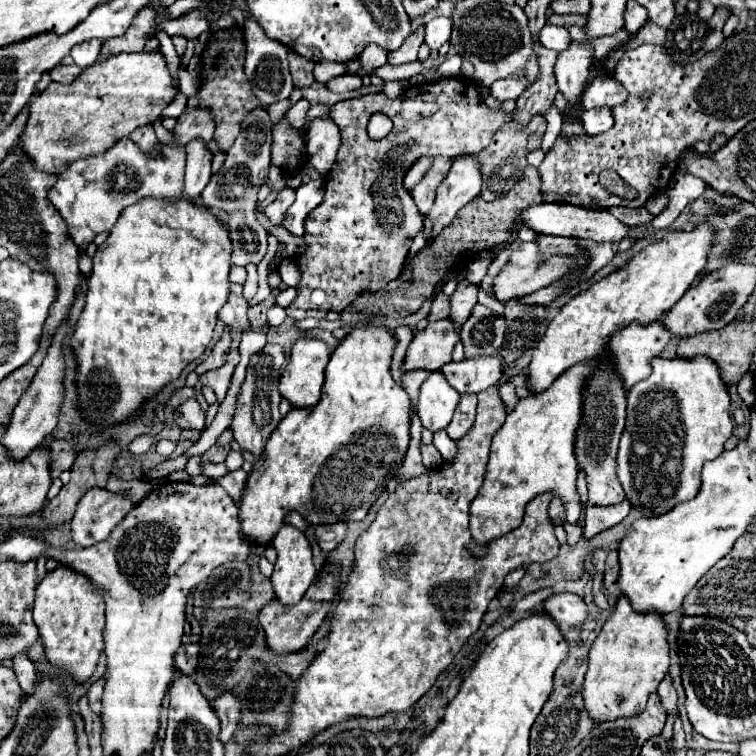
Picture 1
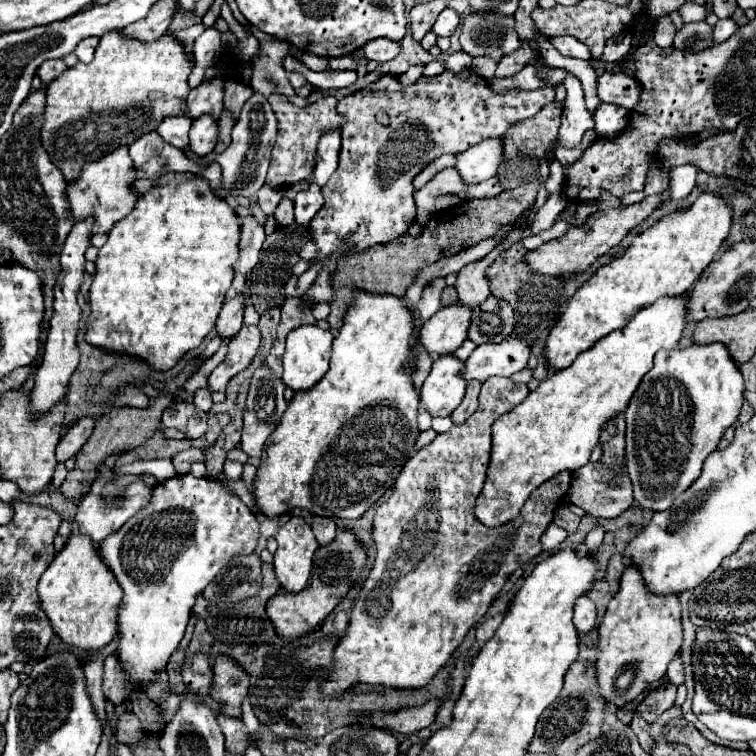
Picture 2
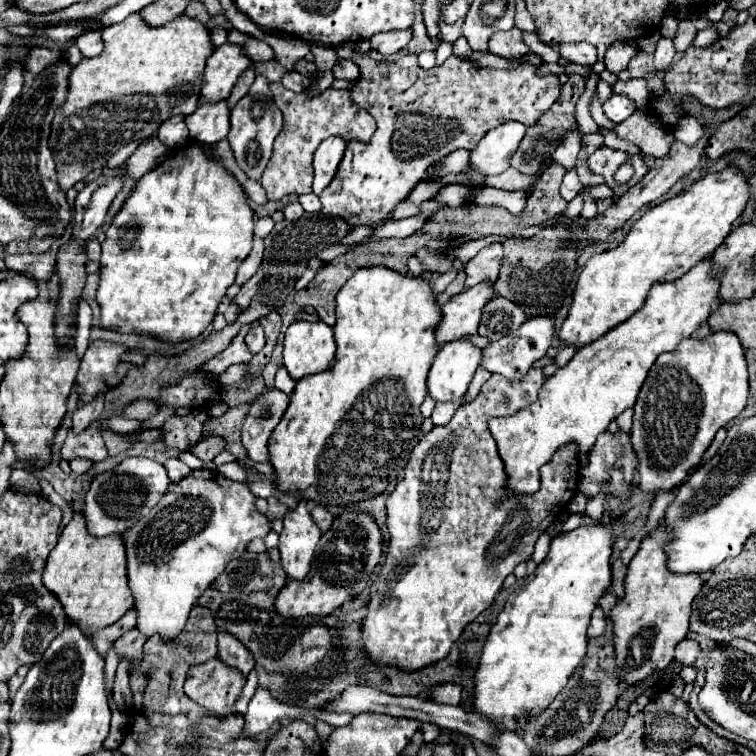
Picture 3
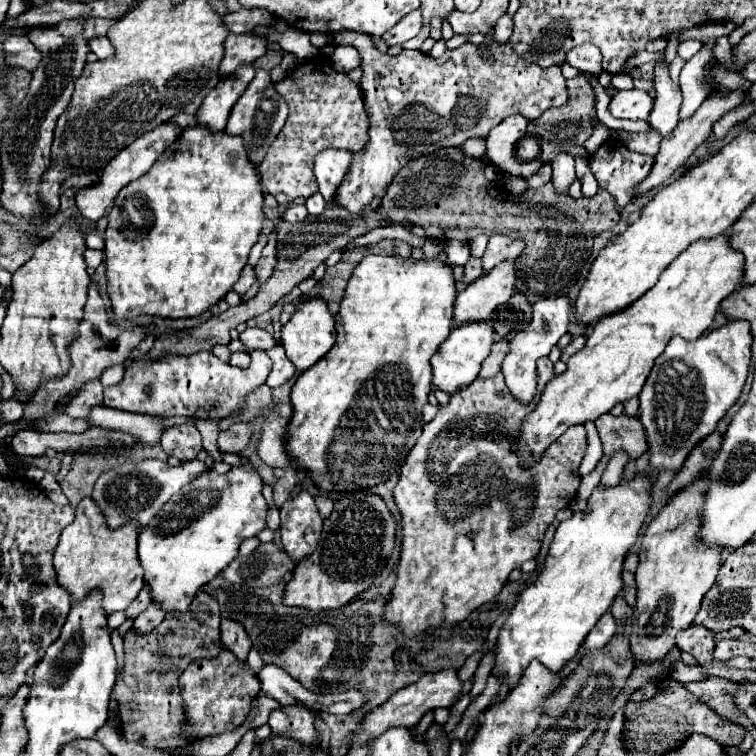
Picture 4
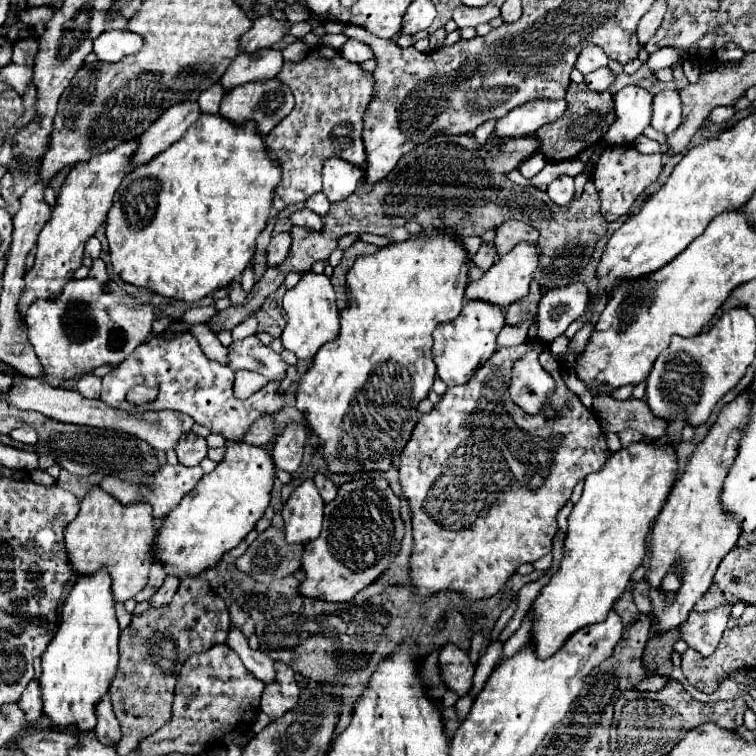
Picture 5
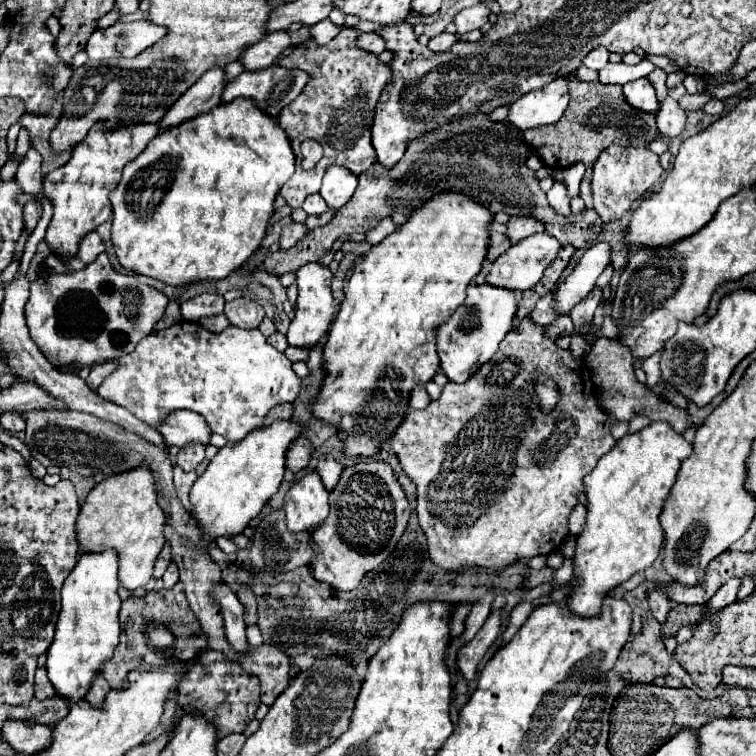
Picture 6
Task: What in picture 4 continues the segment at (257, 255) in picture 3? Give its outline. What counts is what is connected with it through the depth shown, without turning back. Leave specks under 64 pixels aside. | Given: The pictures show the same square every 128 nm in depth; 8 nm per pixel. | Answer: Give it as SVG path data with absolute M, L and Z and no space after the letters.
M246 266L246 268L242 270L240 280L234 284L234 292L238 292L240 296L244 296L244 294L248 292L248 288L252 286L252 282L254 282L254 270L252 270L250 266Z

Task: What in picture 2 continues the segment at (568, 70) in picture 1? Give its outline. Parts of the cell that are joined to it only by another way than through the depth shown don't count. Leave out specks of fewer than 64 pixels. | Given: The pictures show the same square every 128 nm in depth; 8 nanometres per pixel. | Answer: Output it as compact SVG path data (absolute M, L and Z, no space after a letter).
M568 74L564 78L564 86L568 90L568 96L564 104L558 144L566 148L574 148L582 142L584 132L594 128L594 124L592 124L592 114L586 110L586 104L584 104L584 90L582 90L580 80Z

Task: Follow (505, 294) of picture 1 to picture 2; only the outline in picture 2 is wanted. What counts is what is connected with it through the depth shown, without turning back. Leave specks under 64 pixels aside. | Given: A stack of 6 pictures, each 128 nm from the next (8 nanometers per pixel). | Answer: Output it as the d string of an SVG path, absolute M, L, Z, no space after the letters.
M668 192L662 194L654 194L654 196L646 196L642 202L638 204L630 204L624 208L606 208L604 212L598 210L588 218L588 228L568 228L568 232L560 238L548 240L544 242L540 248L530 250L526 254L526 262L540 274L550 274L550 276L564 276L564 274L572 274L578 270L588 268L598 256L606 254L612 246L618 246L622 242L622 238L634 228L638 226L654 208L656 204L666 196Z

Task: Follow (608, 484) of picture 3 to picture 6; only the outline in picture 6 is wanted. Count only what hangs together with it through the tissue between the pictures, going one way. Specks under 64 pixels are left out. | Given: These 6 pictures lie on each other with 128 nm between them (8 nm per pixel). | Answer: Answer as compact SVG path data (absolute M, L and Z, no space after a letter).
M600 338L592 346L592 350L590 350L588 358L586 358L586 364L592 370L592 378L594 378L594 384L596 384L596 390L598 390L600 406L606 412L610 412L612 416L616 416L618 420L630 420L634 414L646 414L650 420L666 420L666 422L670 422L672 428L676 432L680 432L680 434L694 428L688 410L682 410L682 408L674 406L670 400L658 396L654 390L650 390L648 386L644 386L644 384L640 384L636 380L632 362L634 362L634 358L632 358L630 348L620 344L614 338Z

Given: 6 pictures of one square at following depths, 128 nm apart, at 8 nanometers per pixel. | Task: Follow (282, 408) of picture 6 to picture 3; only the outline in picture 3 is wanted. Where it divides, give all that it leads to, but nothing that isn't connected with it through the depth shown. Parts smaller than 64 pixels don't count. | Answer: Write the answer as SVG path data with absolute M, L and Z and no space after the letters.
M208 436L208 438L202 438L200 444L192 452L202 462L208 462L208 460L214 460L214 456L220 454L222 450L226 450L226 440L222 436Z

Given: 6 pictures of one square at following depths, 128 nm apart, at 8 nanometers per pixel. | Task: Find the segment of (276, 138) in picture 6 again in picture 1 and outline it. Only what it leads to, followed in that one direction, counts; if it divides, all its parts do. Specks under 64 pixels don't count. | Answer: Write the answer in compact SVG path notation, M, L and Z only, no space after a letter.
M144 198L144 200L138 200L136 204L128 206L120 214L120 218L114 224L108 240L96 250L96 256L92 258L94 268L92 268L92 274L88 278L86 306L80 314L80 320L76 324L76 330L74 330L72 342L70 342L76 356L78 356L78 386L80 386L78 392L80 392L80 408L82 408L84 418L88 418L94 424L102 424L102 426L112 426L112 424L126 420L130 414L136 414L140 410L140 404L146 398L154 396L162 386L176 380L188 362L202 356L208 342L212 340L212 332L214 332L214 326L218 322L218 310L226 304L228 294L230 294L230 280L228 280L230 254L232 254L232 242L228 238L228 228L224 224L220 224L220 220L212 214L210 208L192 204L192 200L180 198L180 200L172 202L172 200Z

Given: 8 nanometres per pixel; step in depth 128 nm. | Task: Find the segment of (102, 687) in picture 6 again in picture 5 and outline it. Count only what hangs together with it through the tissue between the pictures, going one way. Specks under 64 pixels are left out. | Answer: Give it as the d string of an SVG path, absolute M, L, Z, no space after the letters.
M110 694L104 696L104 700L100 700L100 704L96 704L96 718L98 724L94 728L96 736L104 742L104 744L112 744L120 740L120 724L114 716L112 710L112 702L110 702Z

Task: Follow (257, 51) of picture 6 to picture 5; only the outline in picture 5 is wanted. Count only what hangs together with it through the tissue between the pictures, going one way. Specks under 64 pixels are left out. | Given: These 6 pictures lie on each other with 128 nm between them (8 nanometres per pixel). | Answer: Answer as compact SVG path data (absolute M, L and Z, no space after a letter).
M262 48L260 52L242 52L236 56L236 60L230 64L228 72L222 76L222 84L226 90L246 84L246 82L258 82L266 78L274 78L282 68L282 52L274 48Z

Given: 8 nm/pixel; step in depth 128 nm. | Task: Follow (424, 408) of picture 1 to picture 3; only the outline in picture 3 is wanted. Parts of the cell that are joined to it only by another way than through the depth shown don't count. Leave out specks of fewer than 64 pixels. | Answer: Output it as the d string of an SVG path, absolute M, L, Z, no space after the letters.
M472 338L444 344L428 374L428 394L436 402L460 404L476 368L480 366L480 356L482 348L478 348Z

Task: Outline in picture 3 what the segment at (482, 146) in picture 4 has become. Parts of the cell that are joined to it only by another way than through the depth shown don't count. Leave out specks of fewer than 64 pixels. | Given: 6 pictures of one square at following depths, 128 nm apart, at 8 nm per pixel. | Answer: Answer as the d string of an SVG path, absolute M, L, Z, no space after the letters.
M456 150L456 152L448 154L446 158L442 158L440 164L434 168L434 172L436 172L436 176L466 172L468 170L468 160L470 160L470 152L468 150Z

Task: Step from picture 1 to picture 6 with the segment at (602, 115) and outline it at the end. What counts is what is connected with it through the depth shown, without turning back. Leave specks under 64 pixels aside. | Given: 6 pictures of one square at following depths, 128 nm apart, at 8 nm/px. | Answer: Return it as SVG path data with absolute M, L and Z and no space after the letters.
M640 78L636 82L624 84L624 96L630 106L644 110L644 112L658 112L658 100L654 88L648 78Z

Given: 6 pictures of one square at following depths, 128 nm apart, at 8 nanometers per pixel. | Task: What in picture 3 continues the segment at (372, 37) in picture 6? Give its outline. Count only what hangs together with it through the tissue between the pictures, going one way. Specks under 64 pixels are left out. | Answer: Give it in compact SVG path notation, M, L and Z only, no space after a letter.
M340 60L334 68L332 68L334 78L348 78L348 80L356 80L358 78L358 66L352 60Z

